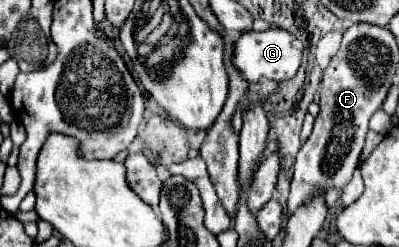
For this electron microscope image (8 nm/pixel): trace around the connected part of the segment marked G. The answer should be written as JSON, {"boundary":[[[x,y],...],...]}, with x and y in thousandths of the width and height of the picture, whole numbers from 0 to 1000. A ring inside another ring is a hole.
{"boundary":[[[674,113],[659,130],[644,121],[614,121],[604,130],[599,162],[584,186],[584,267],[614,308],[619,332],[644,332],[654,308],[669,308],[689,332],[724,324],[749,259],[754,259],[754,170],[729,146],[719,121],[704,113]]]}

